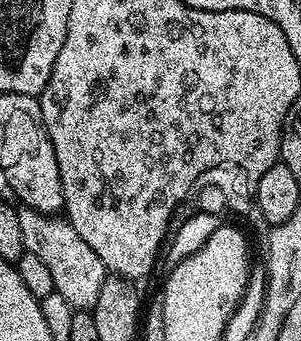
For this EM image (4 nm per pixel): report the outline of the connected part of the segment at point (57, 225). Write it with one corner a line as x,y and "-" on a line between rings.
18,208
19,228
23,230
25,252
39,255
43,263
55,278
55,292
67,299
75,311
91,311
101,294
101,288
107,276
105,264
87,247
87,242
80,237
79,231
71,227
64,216
40,213
38,209

